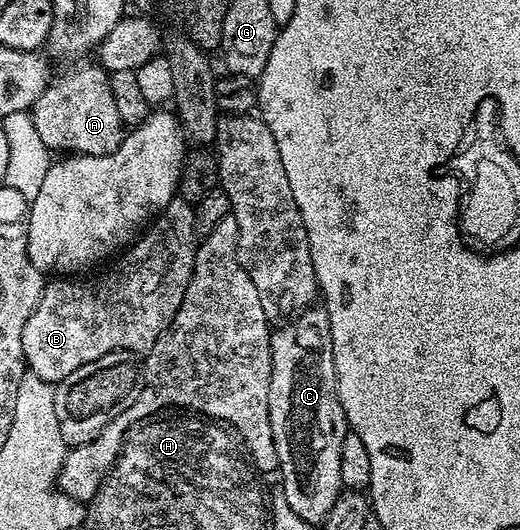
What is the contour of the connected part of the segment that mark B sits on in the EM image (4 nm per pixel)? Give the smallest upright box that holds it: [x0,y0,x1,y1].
[22,197,196,385]

